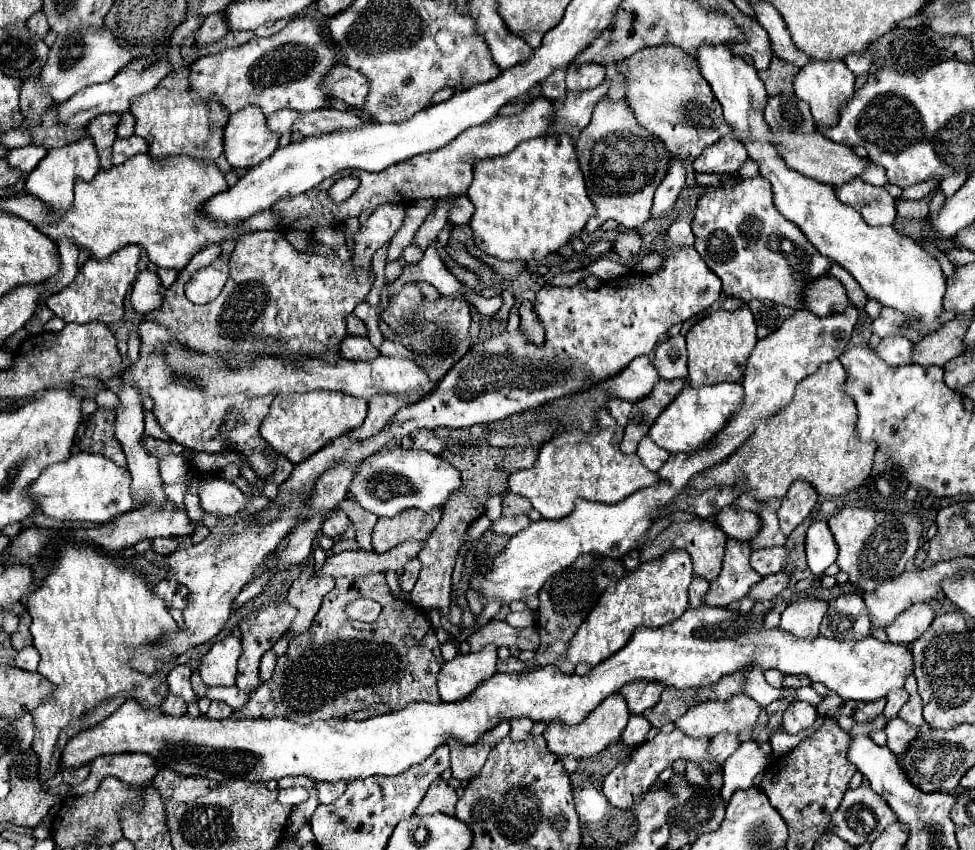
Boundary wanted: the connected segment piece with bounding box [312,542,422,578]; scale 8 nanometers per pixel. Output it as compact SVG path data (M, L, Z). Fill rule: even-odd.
M402 542L398 548L392 548L386 554L378 552L364 552L364 550L350 550L342 554L328 556L324 564L318 568L314 562L314 576L364 576L370 572L396 572L402 570L404 564L418 556L422 542Z

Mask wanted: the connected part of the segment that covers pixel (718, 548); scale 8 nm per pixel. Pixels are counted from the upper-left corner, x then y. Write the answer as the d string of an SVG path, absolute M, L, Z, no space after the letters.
M692 520L692 522L672 522L664 532L660 532L654 540L650 540L648 544L644 544L640 556L642 556L642 562L646 560L652 560L652 558L658 558L662 554L666 554L668 550L686 550L692 558L692 564L694 564L694 574L696 576L702 576L704 580L712 582L720 568L722 568L722 558L724 558L724 546L726 546L726 534L718 528L718 524L714 522L708 522L708 520Z

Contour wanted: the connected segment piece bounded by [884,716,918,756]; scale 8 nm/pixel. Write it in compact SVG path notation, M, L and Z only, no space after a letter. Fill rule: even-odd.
M898 716L892 718L892 720L888 720L888 724L886 724L884 730L886 730L886 736L888 736L888 744L886 746L894 754L898 754L898 756L908 748L908 744L916 738L916 732L918 732L914 726L902 722Z

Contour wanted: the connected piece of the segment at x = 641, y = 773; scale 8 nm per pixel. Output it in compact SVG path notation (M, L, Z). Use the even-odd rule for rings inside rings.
M674 728L670 734L658 732L654 740L648 740L648 742L636 746L634 752L632 752L632 756L630 756L626 762L618 764L618 766L604 778L604 782L602 782L602 792L604 792L604 796L608 798L608 802L610 802L612 806L622 808L622 810L630 810L634 804L638 804L638 802L642 800L642 794L654 786L658 774L660 774L664 768L672 766L674 760L678 760L678 758L694 760L694 762L704 770L706 776L710 776L710 774L714 774L716 770L720 770L720 766L716 766L716 764L712 764L712 762L708 760L708 740L706 740L706 738L690 738L690 736L686 736L682 730Z

